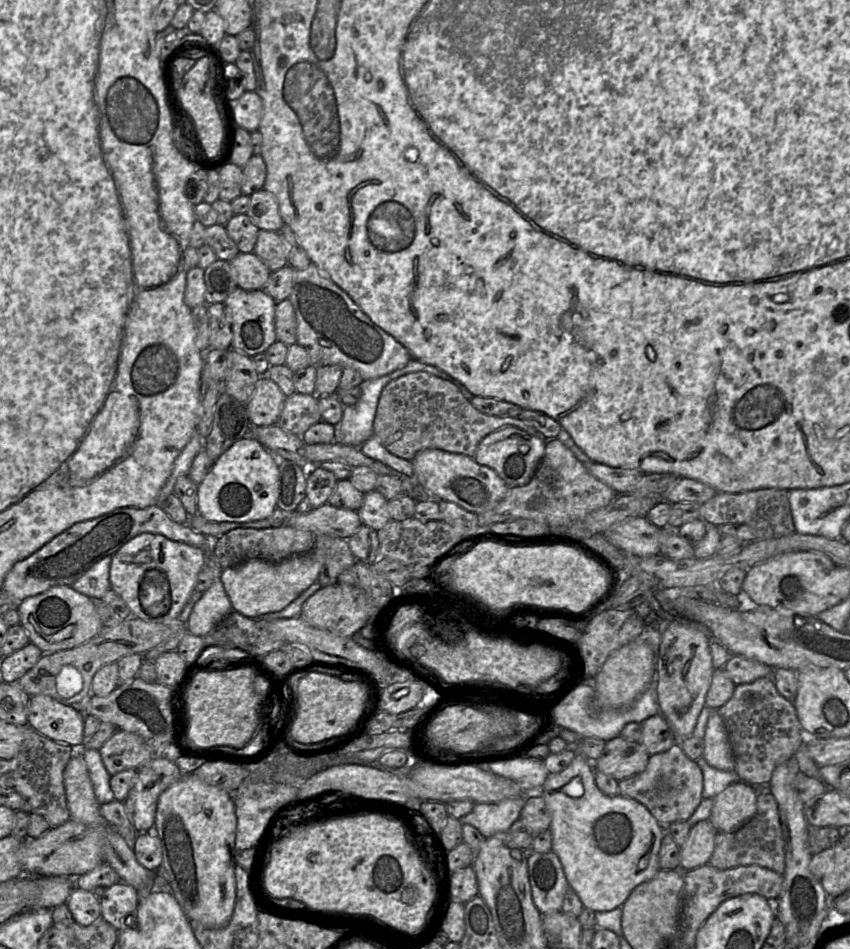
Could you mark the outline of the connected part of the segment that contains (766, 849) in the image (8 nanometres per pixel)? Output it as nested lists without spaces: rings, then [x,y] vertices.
[[[769,790],[757,793],[756,812],[743,826],[733,832],[717,834],[709,864],[720,870],[757,865],[783,875],[785,871],[784,840],[777,802]]]

